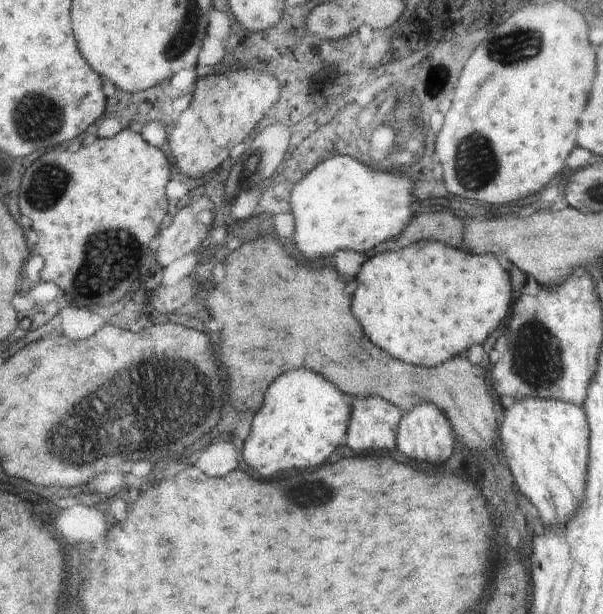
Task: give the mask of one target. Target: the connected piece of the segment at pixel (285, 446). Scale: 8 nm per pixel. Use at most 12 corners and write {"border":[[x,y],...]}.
{"border":[[285,372],[242,458],[263,478],[315,468],[345,443],[354,400]]}

